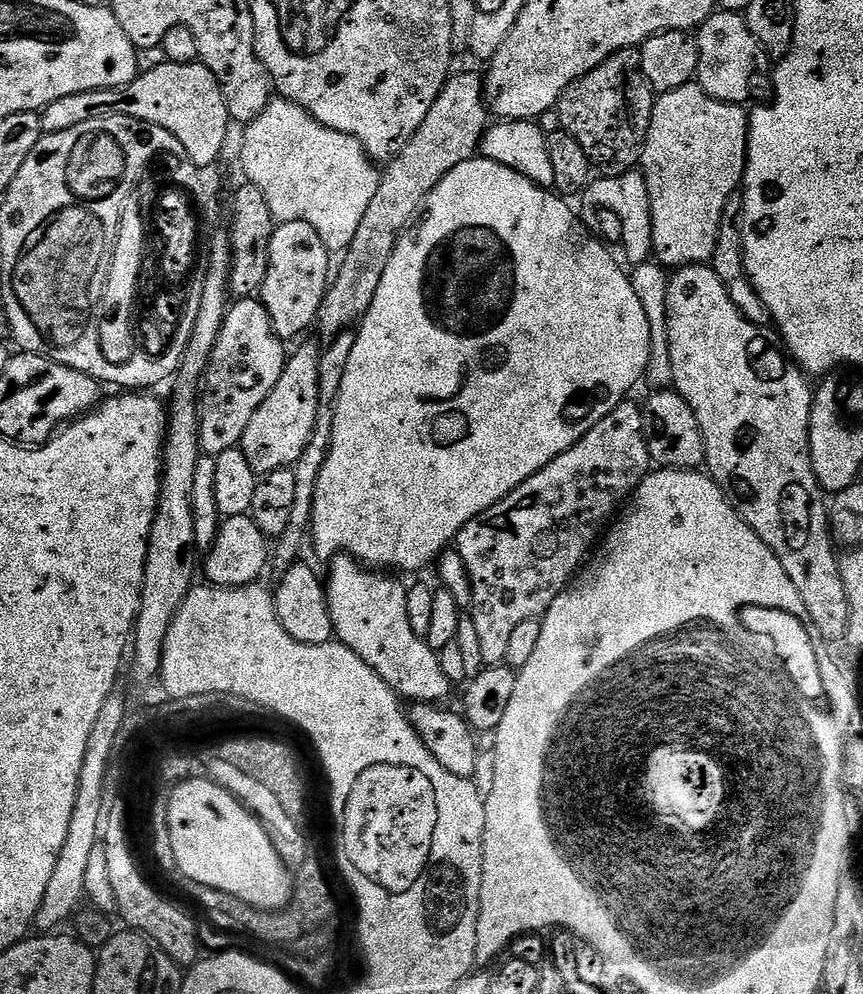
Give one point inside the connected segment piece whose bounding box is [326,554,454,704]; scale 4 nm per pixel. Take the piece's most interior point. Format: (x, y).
(368, 607)

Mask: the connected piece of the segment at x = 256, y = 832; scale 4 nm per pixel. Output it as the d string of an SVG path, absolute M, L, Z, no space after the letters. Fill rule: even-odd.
M183 781L171 789L172 797L168 806L168 828L170 841L174 850L176 867L179 875L194 879L204 886L213 887L227 896L241 899L252 907L274 912L286 909L293 902L294 876L287 864L280 859L274 842L268 837L264 825L244 807L231 791L218 785L215 781Z

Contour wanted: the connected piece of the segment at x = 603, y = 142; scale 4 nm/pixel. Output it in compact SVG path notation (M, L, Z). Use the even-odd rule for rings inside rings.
M627 48L602 62L590 74L582 79L575 80L560 96L558 113L560 112L559 127L568 132L586 150L586 154L592 159L593 165L603 175L617 176L623 172L631 172L641 163L644 154L644 143L650 130L652 121L652 106L654 93L644 77L639 51L635 48Z

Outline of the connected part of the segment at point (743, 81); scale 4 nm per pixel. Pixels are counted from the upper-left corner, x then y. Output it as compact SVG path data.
M717 10L695 33L698 46L696 80L710 98L724 104L747 105L752 96L752 79L756 76L756 59L762 56L760 43L750 34L750 26L738 12Z

